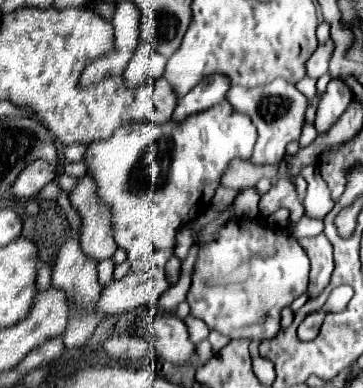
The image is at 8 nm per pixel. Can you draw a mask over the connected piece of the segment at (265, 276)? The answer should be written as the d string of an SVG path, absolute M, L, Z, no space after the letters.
M232 219L218 237L202 247L192 273L192 285L188 291L188 303L194 317L200 317L210 329L228 335L230 339L272 339L280 329L280 311L300 297L308 287L310 259L302 245L286 231L276 229L268 219Z

